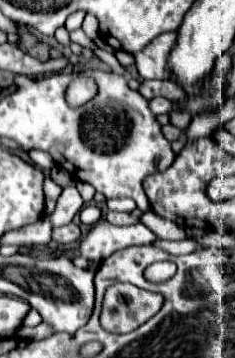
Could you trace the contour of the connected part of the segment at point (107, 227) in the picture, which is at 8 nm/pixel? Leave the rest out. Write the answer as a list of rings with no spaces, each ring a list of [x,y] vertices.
[[[101,219],[79,243],[79,255],[89,261],[103,261],[101,257],[109,257],[117,249],[125,249],[129,245],[147,245],[157,239],[159,237],[153,231],[143,231],[141,223],[117,227]]]

